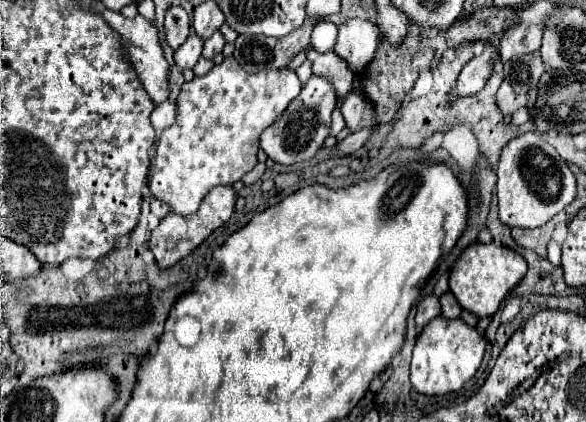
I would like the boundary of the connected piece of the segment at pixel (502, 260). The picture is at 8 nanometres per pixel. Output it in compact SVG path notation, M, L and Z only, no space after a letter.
M473 243L469 245L457 263L453 265L451 279L449 279L449 289L459 301L459 305L473 315L481 317L493 317L497 309L503 305L503 301L509 297L509 293L519 285L519 281L527 273L527 263L523 257L507 247L497 247L493 243L483 245L483 243Z

